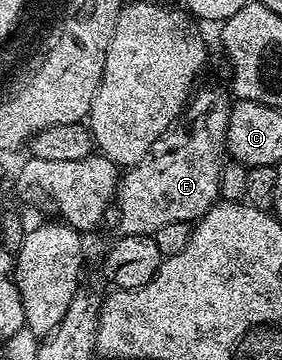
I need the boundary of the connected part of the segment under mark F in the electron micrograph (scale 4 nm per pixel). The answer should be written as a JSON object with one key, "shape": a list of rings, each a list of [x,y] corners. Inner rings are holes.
{"shape":[[[225,88],[200,89],[193,94],[188,107],[182,110],[182,116],[162,136],[160,148],[151,152],[139,165],[131,165],[121,174],[118,191],[112,202],[112,217],[114,213],[119,234],[145,237],[160,231],[160,227],[168,223],[197,222],[219,200],[218,184],[224,164],[224,138],[232,97]]]}

